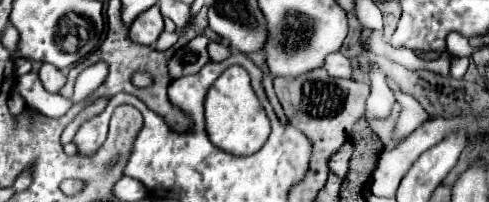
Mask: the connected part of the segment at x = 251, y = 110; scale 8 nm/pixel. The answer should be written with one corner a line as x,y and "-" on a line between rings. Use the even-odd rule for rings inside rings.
230,66
209,88
206,96
206,130
212,144
230,154
248,156
264,146
266,138
270,136
270,120
254,94
250,77
244,68

